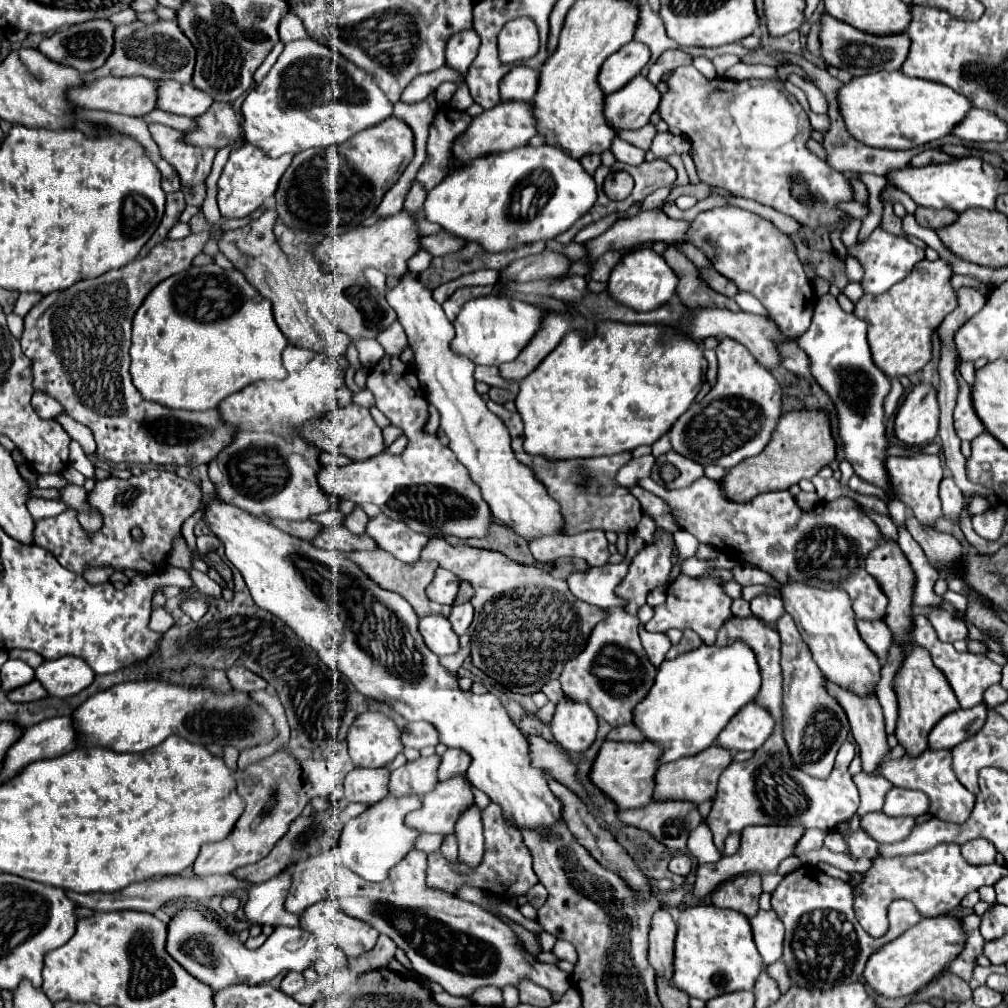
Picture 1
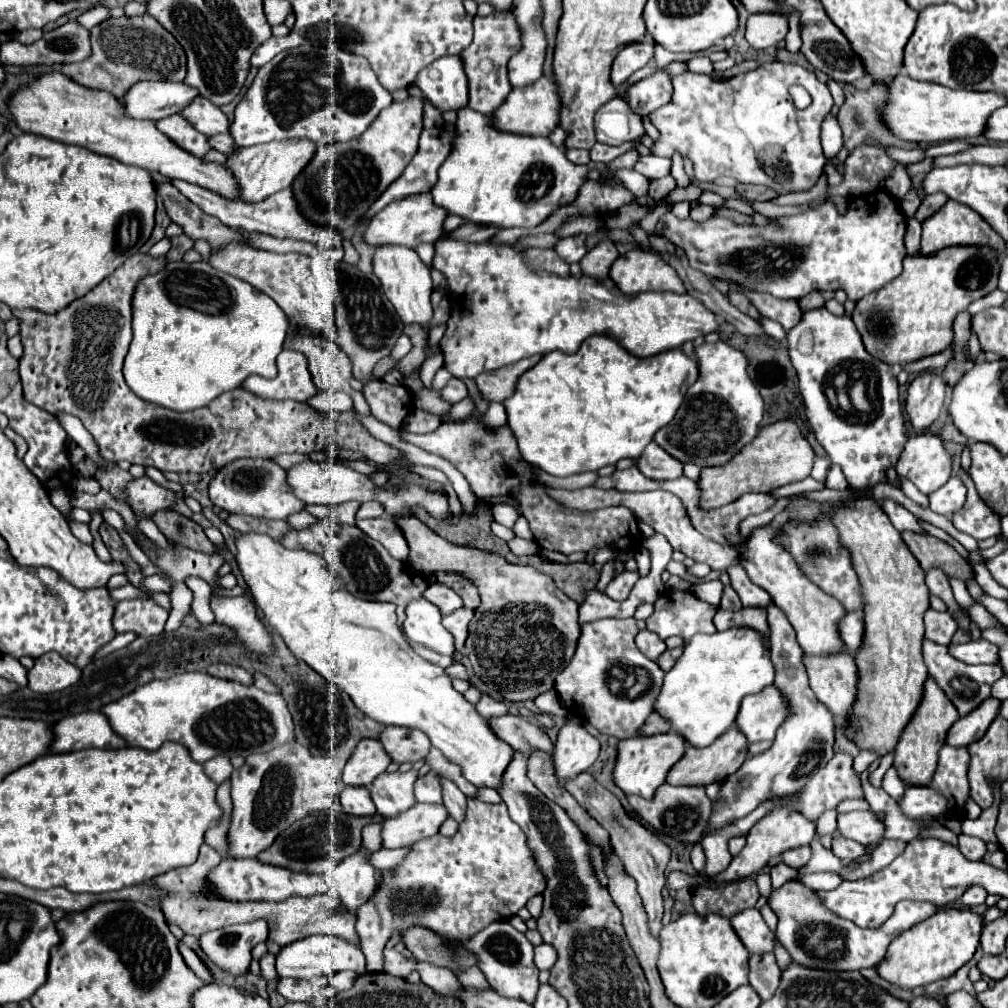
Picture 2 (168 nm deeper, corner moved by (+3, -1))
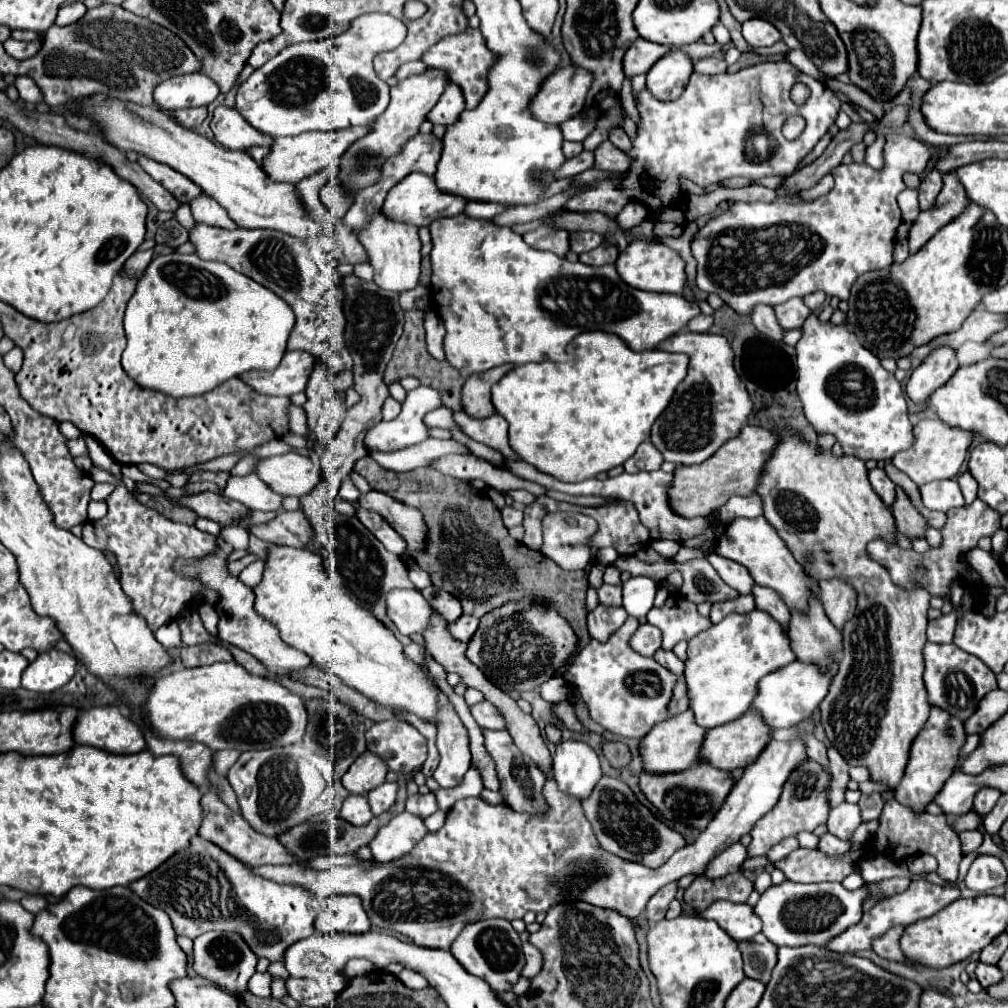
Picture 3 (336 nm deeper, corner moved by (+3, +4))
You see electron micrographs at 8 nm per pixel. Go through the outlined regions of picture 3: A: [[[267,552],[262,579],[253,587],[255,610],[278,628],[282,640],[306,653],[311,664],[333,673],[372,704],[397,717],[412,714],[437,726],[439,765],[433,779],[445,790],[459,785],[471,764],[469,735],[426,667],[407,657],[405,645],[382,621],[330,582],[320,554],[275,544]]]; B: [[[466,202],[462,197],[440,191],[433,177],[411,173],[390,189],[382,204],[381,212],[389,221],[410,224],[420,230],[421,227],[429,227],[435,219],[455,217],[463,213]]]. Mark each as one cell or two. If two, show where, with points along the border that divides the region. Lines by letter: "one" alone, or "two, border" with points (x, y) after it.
A: two, border (441, 692), (438, 696), (437, 725)
B: one

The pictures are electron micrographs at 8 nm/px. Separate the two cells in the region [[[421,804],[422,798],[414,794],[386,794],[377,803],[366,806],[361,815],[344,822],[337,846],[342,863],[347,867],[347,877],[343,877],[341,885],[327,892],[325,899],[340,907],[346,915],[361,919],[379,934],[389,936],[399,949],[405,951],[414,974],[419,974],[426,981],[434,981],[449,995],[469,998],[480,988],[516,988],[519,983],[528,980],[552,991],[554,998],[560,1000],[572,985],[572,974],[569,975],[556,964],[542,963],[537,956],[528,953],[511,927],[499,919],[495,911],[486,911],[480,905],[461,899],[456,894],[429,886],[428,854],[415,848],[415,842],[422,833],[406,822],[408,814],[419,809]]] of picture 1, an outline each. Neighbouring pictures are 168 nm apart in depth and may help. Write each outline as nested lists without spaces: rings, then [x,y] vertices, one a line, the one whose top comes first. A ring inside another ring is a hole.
[[[386,794],[377,803],[366,806],[361,815],[344,822],[337,844],[343,865],[367,881],[380,882],[387,879],[389,870],[396,867],[415,848],[415,842],[422,835],[406,822],[408,814],[419,809],[421,804],[422,798],[414,794]]]
[[[413,848],[396,867],[389,870],[387,879],[380,882],[371,882],[367,881],[366,879],[362,879],[360,875],[357,875],[354,871],[351,871],[348,868],[345,869],[345,871],[347,871],[347,877],[343,877],[341,885],[337,885],[333,891],[327,892],[325,899],[340,907],[340,909],[344,911],[346,915],[350,915],[354,919],[361,919],[361,921],[365,921],[365,923],[369,924],[370,927],[374,927],[379,934],[389,936],[389,938],[397,944],[399,949],[405,951],[405,955],[407,955],[409,961],[412,963],[412,972],[414,972],[414,974],[419,974],[419,976],[425,978],[426,981],[434,981],[434,983],[437,983],[442,987],[442,990],[449,993],[449,995],[469,998],[469,996],[476,994],[477,990],[480,990],[480,988],[485,988],[488,986],[496,987],[498,989],[503,989],[504,987],[508,986],[516,988],[518,987],[519,983],[526,982],[526,980],[528,980],[529,982],[535,983],[535,985],[545,987],[545,989],[552,991],[554,998],[556,998],[556,1000],[560,1000],[564,993],[568,991],[569,987],[571,987],[572,974],[569,975],[569,973],[563,971],[563,969],[556,964],[542,963],[539,961],[539,959],[537,959],[537,956],[528,953],[528,951],[521,944],[520,940],[518,940],[516,937],[515,933],[511,930],[511,927],[499,919],[499,917],[496,916],[495,911],[486,911],[485,909],[482,909],[480,905],[469,902],[466,899],[461,899],[456,894],[429,886],[427,883],[428,854],[424,851]]]

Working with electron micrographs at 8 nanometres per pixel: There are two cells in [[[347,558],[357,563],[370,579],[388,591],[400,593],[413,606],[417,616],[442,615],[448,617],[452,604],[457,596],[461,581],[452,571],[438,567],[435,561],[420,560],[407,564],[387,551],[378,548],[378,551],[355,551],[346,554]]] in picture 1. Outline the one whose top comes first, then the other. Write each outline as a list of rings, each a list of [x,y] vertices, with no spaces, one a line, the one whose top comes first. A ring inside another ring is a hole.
[[[378,548],[378,551],[355,551],[346,554],[347,558],[352,559],[354,563],[357,563],[370,579],[374,579],[375,583],[388,591],[395,591],[400,593],[404,599],[413,606],[417,616],[426,615],[442,615],[448,617],[452,606],[437,604],[429,600],[426,595],[427,586],[434,578],[435,570],[438,568],[438,564],[435,561],[420,560],[416,563],[407,564],[398,559],[395,559],[393,555],[387,553],[387,551]]]
[[[438,567],[435,570],[433,580],[427,586],[426,595],[429,597],[429,600],[437,604],[452,606],[460,584],[460,579],[452,571]]]

